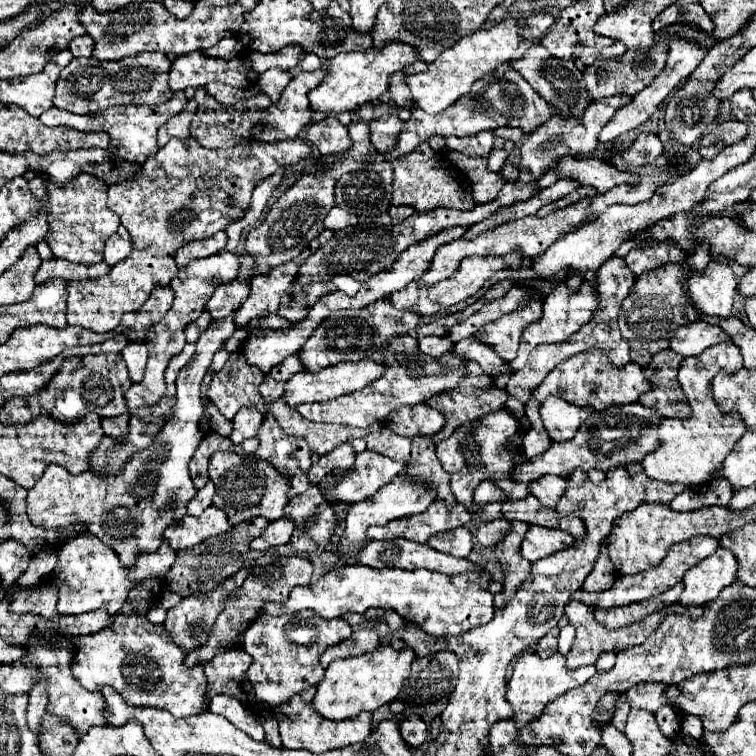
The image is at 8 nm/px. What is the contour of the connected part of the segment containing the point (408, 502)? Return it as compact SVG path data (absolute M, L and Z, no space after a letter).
M396 476L390 484L382 486L372 498L366 498L362 502L350 504L348 516L346 516L346 530L344 530L338 546L336 546L334 556L352 558L358 550L362 550L366 546L366 530L368 530L368 526L372 526L372 524L388 524L390 520L396 520L396 518L420 514L432 504L434 498L436 496L428 494L428 490L420 490L420 486L412 486L412 482L408 482L406 478Z

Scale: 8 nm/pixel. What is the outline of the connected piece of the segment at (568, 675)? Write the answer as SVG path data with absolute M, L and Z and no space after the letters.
M524 652L514 664L514 672L512 672L512 678L508 680L508 690L506 690L506 700L514 708L514 720L528 722L530 718L540 714L544 704L548 704L552 698L564 694L564 690L584 684L592 674L596 674L596 666L592 666L592 664L576 668L576 670L566 668L566 656L560 652L552 654L546 660L536 658L536 654Z

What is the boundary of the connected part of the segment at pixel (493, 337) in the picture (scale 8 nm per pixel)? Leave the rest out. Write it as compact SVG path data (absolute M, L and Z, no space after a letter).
M532 302L520 310L514 310L512 314L506 314L496 322L490 322L488 328L484 326L484 334L480 334L480 342L492 344L506 362L512 362L518 352L522 330L530 322L536 322L540 316L542 316L542 304Z

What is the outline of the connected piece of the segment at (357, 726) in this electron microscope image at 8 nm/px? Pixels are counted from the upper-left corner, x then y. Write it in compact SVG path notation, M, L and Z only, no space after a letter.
M308 688L304 690L304 694L298 694L296 698L292 698L292 702L284 702L284 706L280 706L280 710L274 710L274 716L280 724L280 734L282 734L282 744L286 748L304 748L310 750L314 754L322 754L322 752L330 752L330 750L338 750L356 742L364 742L368 738L368 734L372 732L372 712L364 712L358 714L354 718L348 720L328 720L324 716L320 716L314 708L312 708L312 698L316 694L316 688Z

